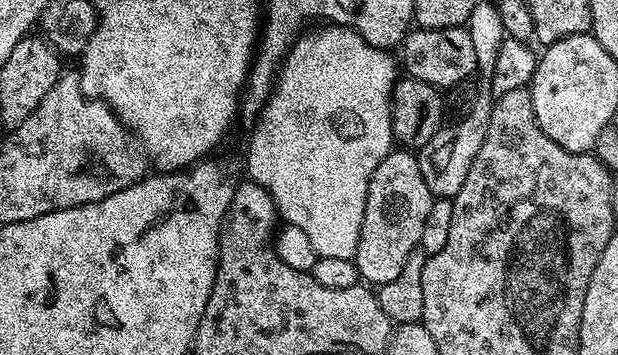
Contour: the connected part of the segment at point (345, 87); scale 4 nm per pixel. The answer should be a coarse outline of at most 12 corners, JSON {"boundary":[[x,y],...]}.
{"boundary":[[340,26],[286,52],[245,164],[353,260],[399,64]]}

